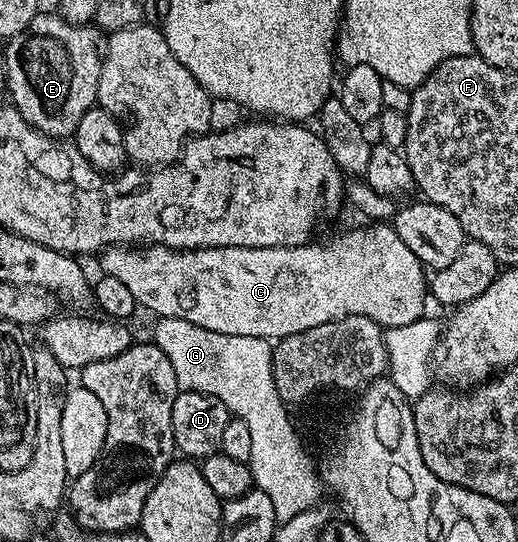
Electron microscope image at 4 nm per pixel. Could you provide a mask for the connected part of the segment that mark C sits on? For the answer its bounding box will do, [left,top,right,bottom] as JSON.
[97,223,429,339]

